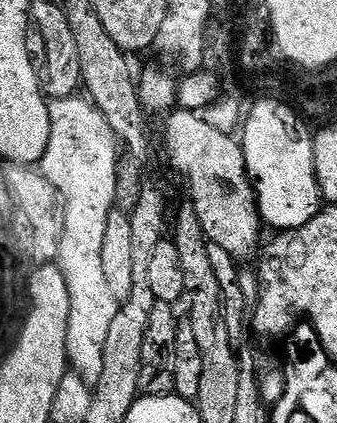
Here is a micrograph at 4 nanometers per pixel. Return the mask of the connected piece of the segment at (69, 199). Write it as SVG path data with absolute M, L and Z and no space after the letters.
M71 97L51 99L50 136L48 149L40 160L40 170L62 196L64 204L64 233L60 241L56 266L64 273L64 285L68 285L68 337L66 338L66 357L69 366L84 381L96 385L100 373L104 373L104 341L108 341L108 329L112 326L120 304L112 293L104 277L100 252L104 245L104 229L108 225L110 212L115 210L117 163L120 156L118 138L112 133L104 113L100 113L89 98Z

